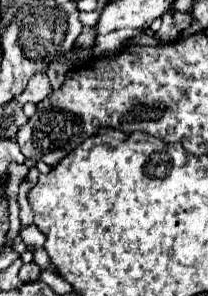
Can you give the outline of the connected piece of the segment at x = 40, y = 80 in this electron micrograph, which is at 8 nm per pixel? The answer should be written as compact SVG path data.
M39 72L31 78L31 82L27 84L25 92L21 96L17 96L17 102L19 104L27 104L27 102L33 102L33 104L39 104L43 98L47 98L51 94L51 84L49 84L49 78L45 76L45 72Z

